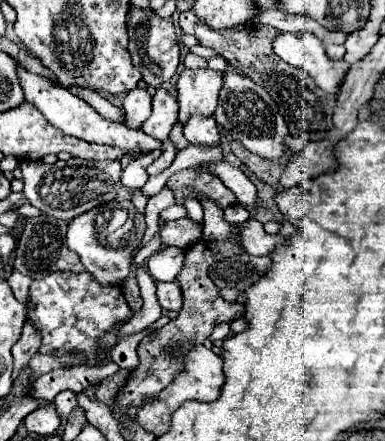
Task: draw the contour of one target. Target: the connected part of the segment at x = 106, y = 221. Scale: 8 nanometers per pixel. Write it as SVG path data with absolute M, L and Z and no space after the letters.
M128 198L116 200L116 220L112 220L112 206L102 204L100 208L92 208L80 216L76 216L68 226L68 248L80 256L84 268L92 274L92 278L102 286L120 286L132 266L132 252L140 248L142 236L146 232L144 214L134 208Z

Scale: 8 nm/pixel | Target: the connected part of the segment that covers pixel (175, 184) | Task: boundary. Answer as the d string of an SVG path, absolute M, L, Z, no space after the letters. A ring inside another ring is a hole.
M186 168L186 170L172 174L168 180L168 188L174 192L178 204L182 204L186 196L196 198L198 194L214 200L222 208L228 208L236 202L234 194L222 184L218 176L208 174L208 172L198 174L194 168Z

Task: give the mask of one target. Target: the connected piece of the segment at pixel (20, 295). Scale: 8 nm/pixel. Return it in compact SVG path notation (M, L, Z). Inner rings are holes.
M12 272L12 276L8 278L8 284L10 284L11 290L15 298L24 304L27 304L27 298L29 294L29 287L32 283L30 276L24 276L20 272Z

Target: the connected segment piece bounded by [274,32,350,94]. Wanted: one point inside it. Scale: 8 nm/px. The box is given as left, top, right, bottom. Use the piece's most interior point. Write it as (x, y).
(307, 52)

